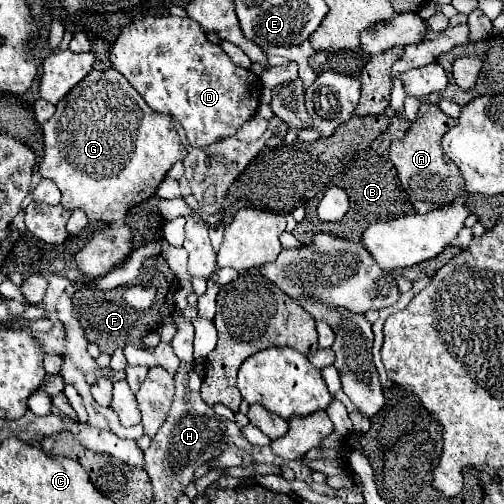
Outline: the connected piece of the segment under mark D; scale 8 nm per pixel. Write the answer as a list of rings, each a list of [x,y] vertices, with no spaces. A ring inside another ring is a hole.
[[[145,16],[131,22],[129,26],[123,26],[111,48],[109,60],[113,68],[119,70],[129,80],[129,84],[143,96],[153,112],[167,114],[185,128],[187,140],[195,148],[205,148],[217,142],[217,138],[235,136],[241,124],[247,122],[259,106],[259,94],[263,88],[261,80],[251,70],[235,66],[217,44],[211,44],[205,38],[201,26],[191,18]]]

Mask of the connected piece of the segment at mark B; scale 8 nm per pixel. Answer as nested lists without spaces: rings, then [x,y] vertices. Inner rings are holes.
[[[389,114],[379,116],[351,116],[333,136],[315,142],[293,142],[281,144],[277,148],[263,148],[261,154],[245,168],[245,172],[229,188],[223,208],[223,224],[231,222],[233,214],[245,206],[271,210],[271,212],[291,212],[297,206],[305,206],[305,220],[297,224],[293,234],[297,238],[307,238],[315,232],[329,232],[343,238],[359,240],[363,230],[377,222],[399,218],[403,214],[413,214],[413,208],[405,200],[405,194],[397,180],[397,170],[389,160],[387,152],[369,152],[375,138],[387,130],[391,118]],[[339,186],[349,196],[349,210],[339,222],[321,222],[317,218],[317,204],[325,190]]]

